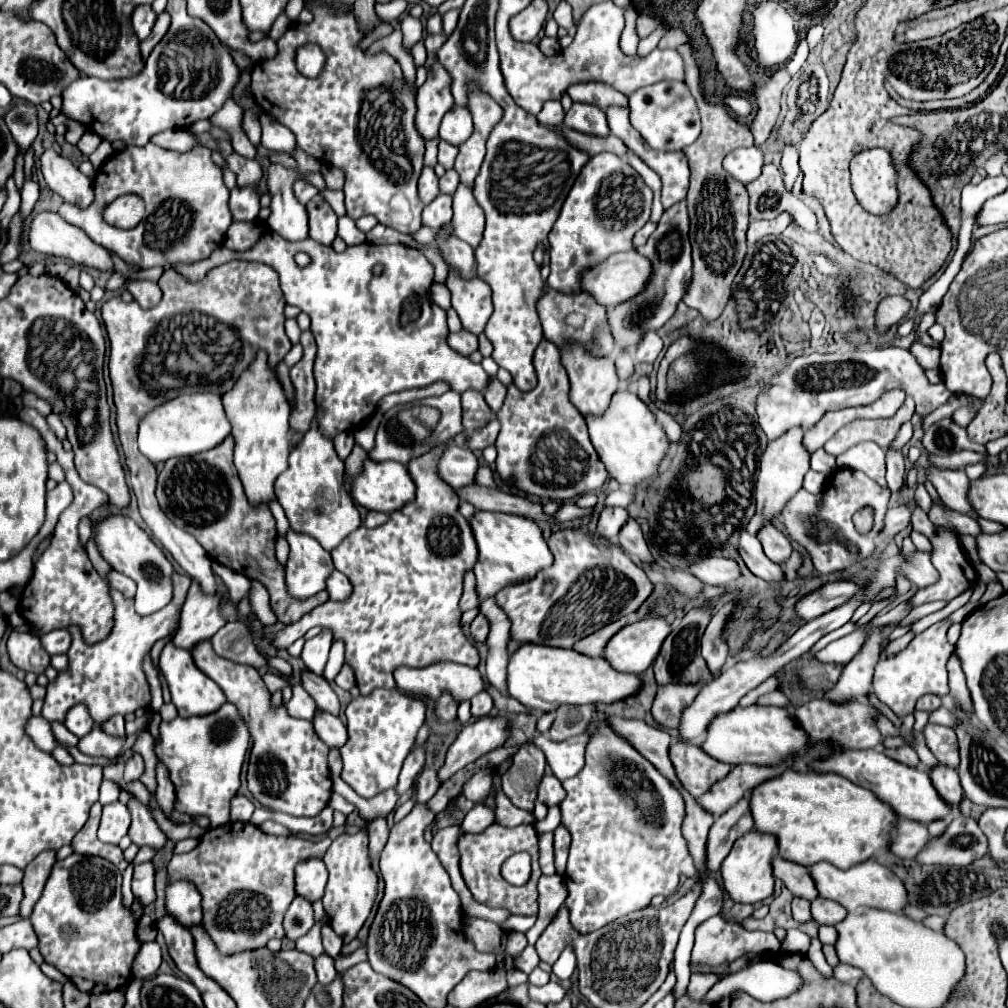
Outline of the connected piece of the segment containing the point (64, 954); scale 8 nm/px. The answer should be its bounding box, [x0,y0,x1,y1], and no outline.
[29,854,141,994]

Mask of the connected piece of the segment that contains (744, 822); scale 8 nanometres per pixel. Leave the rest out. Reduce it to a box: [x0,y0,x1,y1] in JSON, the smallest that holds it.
[707,796,753,872]

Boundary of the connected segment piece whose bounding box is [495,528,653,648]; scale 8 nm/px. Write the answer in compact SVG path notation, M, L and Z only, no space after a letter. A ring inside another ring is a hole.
M573 528L553 532L553 534L549 536L549 540L547 540L547 544L551 546L553 558L555 558L555 560L553 560L553 566L547 568L547 570L541 570L541 572L539 572L533 580L529 580L529 582L511 584L511 586L503 588L499 594L495 594L497 606L503 608L503 612L505 612L505 614L509 616L509 620L511 620L511 638L513 638L515 642L521 642L521 644L545 644L545 646L555 646L555 648L571 648L575 642L579 642L581 638L585 638L585 636L589 636L589 634L601 630L605 624L611 624L611 622L623 618L623 616L627 616L627 614L633 614L633 612L647 600L647 596L649 596L651 590L653 590L653 584L647 580L645 572L643 572L637 564L633 564L631 558L629 558L623 550L619 550L617 546L595 546L595 544L591 542L591 538L597 538L597 536L595 536L595 534L591 536L591 534L585 534L585 532L581 532L581 530L573 530Z

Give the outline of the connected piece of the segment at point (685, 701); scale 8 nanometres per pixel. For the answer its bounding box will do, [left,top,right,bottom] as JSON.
[651,686,701,728]

